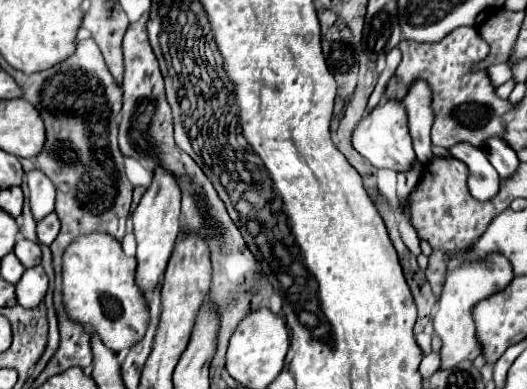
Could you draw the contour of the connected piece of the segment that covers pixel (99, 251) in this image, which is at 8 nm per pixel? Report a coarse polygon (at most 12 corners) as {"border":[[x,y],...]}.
{"border":[[117,239],[63,255],[63,303],[113,353],[137,345],[149,303]]}

